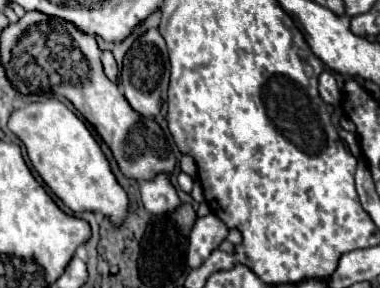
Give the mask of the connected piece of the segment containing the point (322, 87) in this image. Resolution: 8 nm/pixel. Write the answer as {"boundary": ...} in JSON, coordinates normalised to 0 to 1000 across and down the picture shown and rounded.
{"boundary":[[[861,243],[839,264],[839,326],[845,326],[850,354],[861,354],[861,361],[892,361],[897,354],[897,313],[892,313],[882,271]]]}

